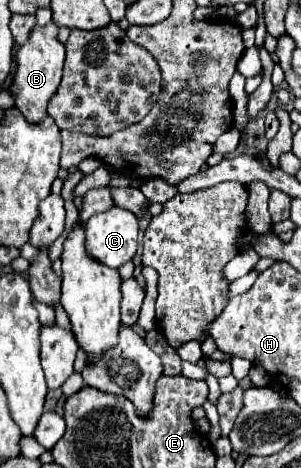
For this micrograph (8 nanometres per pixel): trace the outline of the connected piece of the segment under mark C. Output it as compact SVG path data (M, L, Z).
M122 207L98 213L84 223L86 253L118 269L136 255L138 245L138 217Z

